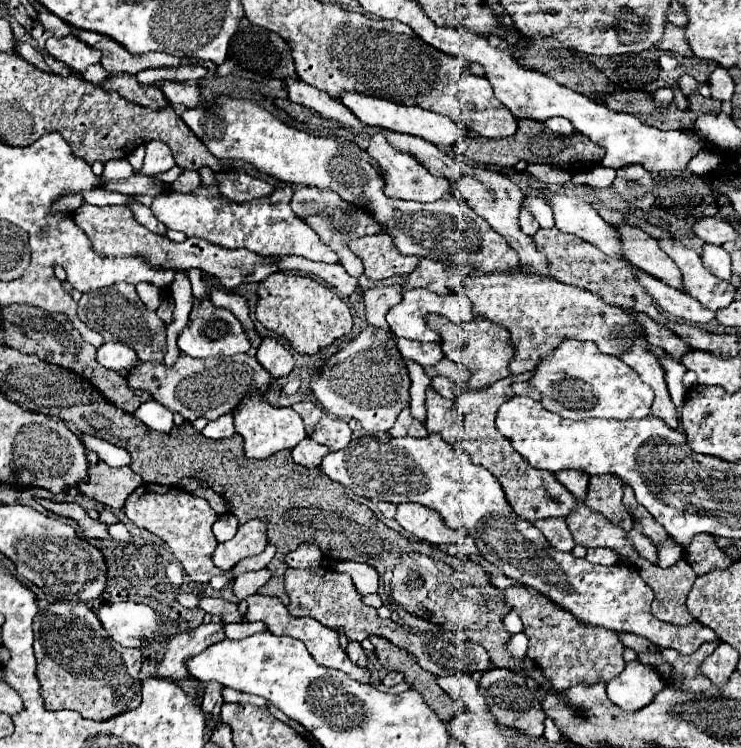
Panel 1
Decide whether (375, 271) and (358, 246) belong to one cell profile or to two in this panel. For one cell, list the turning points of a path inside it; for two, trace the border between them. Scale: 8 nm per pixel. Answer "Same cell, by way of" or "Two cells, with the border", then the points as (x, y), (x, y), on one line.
Same cell, by way of (367, 259)

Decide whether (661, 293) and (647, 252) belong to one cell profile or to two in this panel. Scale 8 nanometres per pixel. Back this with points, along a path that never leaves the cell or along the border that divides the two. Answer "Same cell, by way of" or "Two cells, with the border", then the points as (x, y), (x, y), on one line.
Two cells, with the border (629, 262), (632, 262), (638, 269), (649, 273), (653, 278), (660, 279), (666, 285), (677, 290), (683, 290)

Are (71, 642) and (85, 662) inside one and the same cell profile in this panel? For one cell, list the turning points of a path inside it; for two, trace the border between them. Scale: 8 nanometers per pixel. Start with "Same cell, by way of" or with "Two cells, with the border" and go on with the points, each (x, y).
Same cell, by way of (81, 651)

